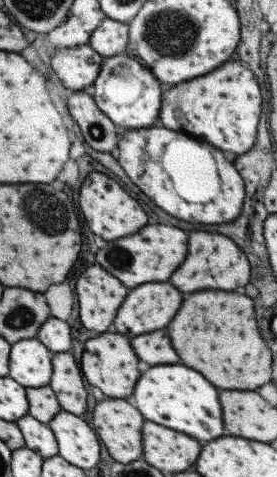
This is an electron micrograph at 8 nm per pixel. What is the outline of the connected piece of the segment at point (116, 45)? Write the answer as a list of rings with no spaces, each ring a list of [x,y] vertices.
[[[107,17],[91,32],[87,44],[102,58],[123,54],[128,45],[128,24]]]

